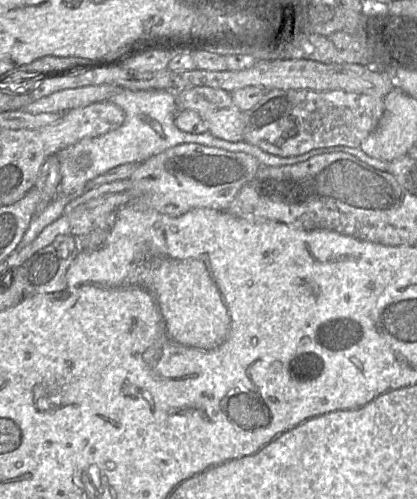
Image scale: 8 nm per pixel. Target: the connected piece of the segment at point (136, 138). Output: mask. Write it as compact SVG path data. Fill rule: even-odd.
M123 90L110 98L111 102L119 106L125 113L123 124L115 130L93 138L85 138L79 142L60 150L57 153L60 161L61 180L57 195L42 212L36 214L30 222L17 249L29 245L44 228L63 215L68 203L81 196L86 191L87 184L96 177L106 173L110 169L126 163L142 163L148 158L159 154L169 148L183 143L197 143L205 146L216 147L230 152L242 152L255 157L261 165L284 166L304 162L314 156L329 153L347 153L364 162L365 164L380 170L389 172L389 163L368 156L359 147L333 146L313 149L305 154L291 157L281 157L268 153L258 146L244 140L230 142L214 136L208 130L193 134L180 130L175 124L177 115L176 93L168 90Z

